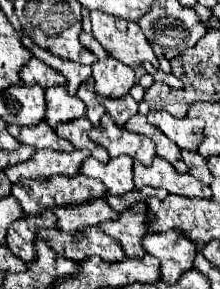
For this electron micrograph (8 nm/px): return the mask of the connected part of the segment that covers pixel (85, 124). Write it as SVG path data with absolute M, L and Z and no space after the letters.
M80 117L78 121L70 121L66 125L58 125L56 133L58 133L58 137L68 139L76 149L88 149L100 163L108 163L110 157L108 157L106 149L96 145L94 141L90 141L90 137L88 137L90 129L92 129L90 121L86 117Z

